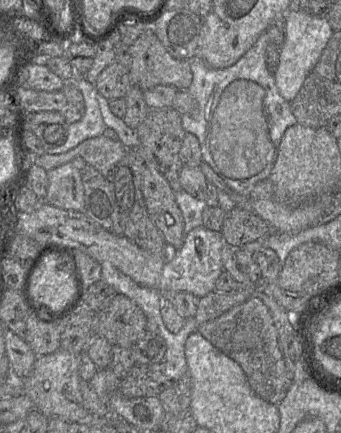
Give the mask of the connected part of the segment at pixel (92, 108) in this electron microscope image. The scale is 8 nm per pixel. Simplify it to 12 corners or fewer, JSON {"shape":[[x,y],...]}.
{"shape":[[79,77],[84,114],[68,124],[65,143],[45,154],[65,153],[107,128],[94,83]]}

